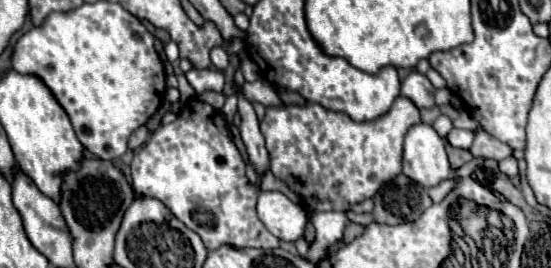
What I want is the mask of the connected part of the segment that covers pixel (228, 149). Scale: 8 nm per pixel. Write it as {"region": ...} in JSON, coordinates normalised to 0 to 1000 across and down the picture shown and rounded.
{"region":[[[345,369],[345,377],[330,399],[330,414],[323,422],[319,451],[312,451],[312,459],[305,459],[305,466],[298,466],[298,474],[290,474],[287,489],[276,496],[272,526],[243,578],[236,623],[240,623],[240,698],[243,698],[247,728],[250,728],[250,735],[261,735],[261,728],[265,728],[265,735],[279,735],[279,743],[301,757],[301,772],[309,772],[309,787],[316,787],[316,802],[323,802],[323,817],[330,817],[330,832],[338,832],[338,847],[345,847],[352,869],[363,877],[363,892],[370,899],[370,914],[374,914],[377,937],[396,929],[399,914],[421,914],[421,922],[432,922],[432,929],[439,929],[439,922],[468,922],[468,929],[501,929],[501,922],[508,922],[508,899],[479,847],[479,832],[475,832],[475,825],[468,817],[468,802],[465,802],[468,705],[450,683],[450,668],[446,668],[446,616],[443,616],[443,601],[439,601],[439,578],[436,578],[436,563],[428,556],[425,526],[417,519],[417,496],[414,496],[414,474],[410,474],[410,451],[407,451],[403,422],[399,422],[396,407],[388,407],[385,392],[377,392],[377,384],[363,377],[363,369]]]}

